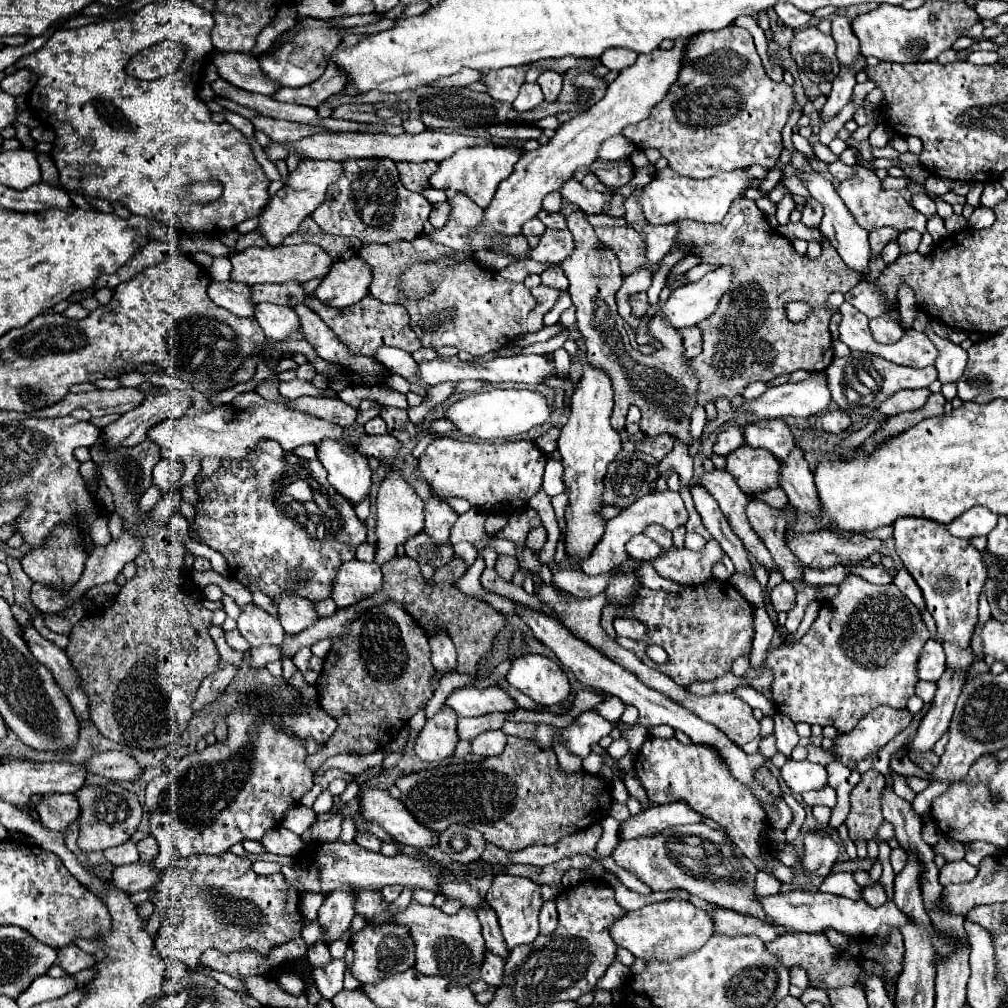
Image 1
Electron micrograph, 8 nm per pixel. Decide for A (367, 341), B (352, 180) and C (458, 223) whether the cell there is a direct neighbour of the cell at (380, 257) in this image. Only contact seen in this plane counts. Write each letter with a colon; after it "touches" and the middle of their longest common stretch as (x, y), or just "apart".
A: touches (380, 300)
B: touches (393, 241)
C: touches (438, 242)

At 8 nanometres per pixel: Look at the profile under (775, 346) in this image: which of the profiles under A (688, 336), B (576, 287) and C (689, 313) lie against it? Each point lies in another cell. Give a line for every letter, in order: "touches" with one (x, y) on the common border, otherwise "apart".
A: touches (701, 343)
B: touches (696, 377)
C: touches (721, 295)

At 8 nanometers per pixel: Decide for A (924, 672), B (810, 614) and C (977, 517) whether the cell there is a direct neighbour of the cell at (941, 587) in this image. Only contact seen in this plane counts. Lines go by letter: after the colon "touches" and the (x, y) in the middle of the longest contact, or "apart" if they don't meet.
A: touches (945, 661)
B: apart
C: touches (953, 535)

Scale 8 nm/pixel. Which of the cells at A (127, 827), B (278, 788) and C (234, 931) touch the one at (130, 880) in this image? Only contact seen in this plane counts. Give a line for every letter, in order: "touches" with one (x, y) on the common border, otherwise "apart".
A: apart
B: touches (154, 868)
C: touches (158, 881)

